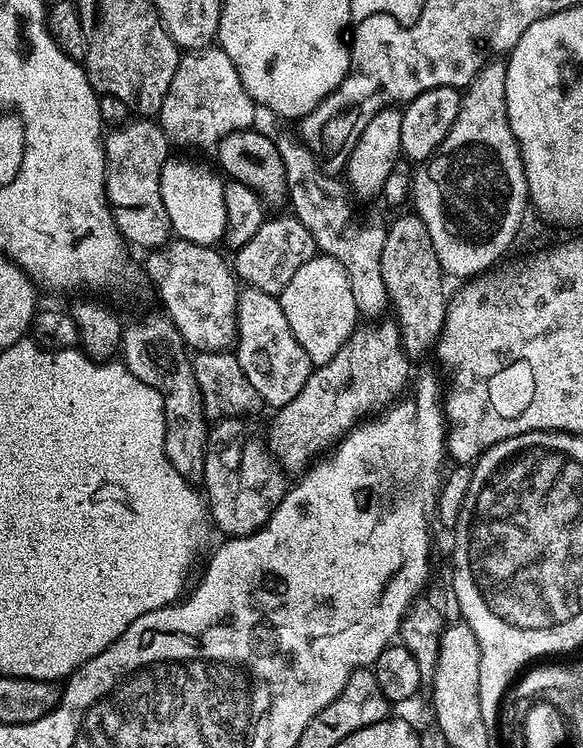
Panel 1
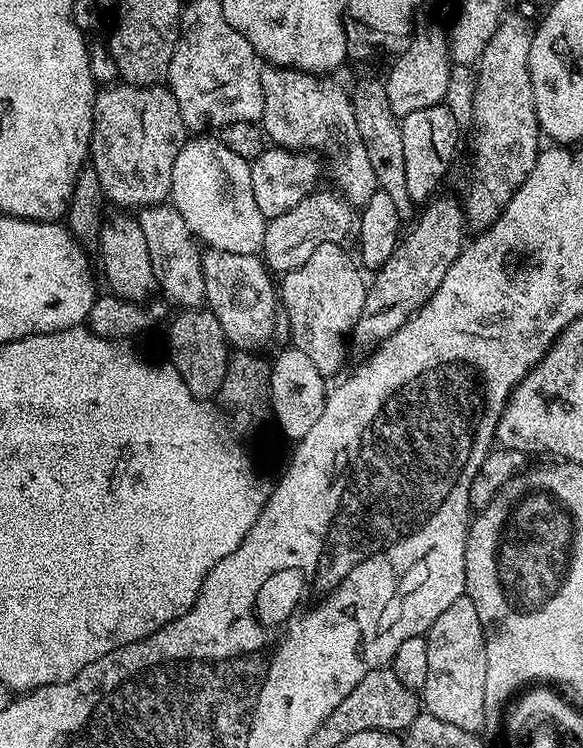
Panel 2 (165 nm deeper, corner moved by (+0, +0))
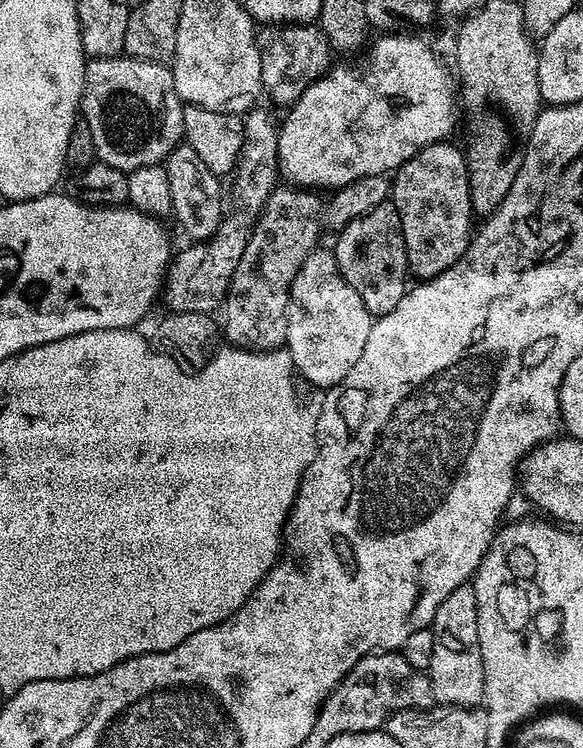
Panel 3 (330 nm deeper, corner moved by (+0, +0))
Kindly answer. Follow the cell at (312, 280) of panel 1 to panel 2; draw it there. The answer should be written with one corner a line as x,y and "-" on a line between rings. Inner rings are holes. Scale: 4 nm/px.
323,244
318,246
318,250
314,250
314,254
310,254
310,258
306,258
306,262
302,262
302,266
298,266
293,272
283,273
282,279
284,281
279,281
278,284
278,296
282,301
282,312
288,315
288,328
292,331
292,340
291,343
298,350
302,350
302,353
306,354
307,357
311,359
312,362
316,365
318,370
325,378
331,378
336,371
344,364
344,355
347,354
348,348
350,349
350,337
356,328
356,323
358,318
362,314
362,306
366,306
366,294
368,293
368,284
366,280
363,280
360,277
361,269
358,267
357,261
354,259
353,253
352,256
347,252
347,247
344,244

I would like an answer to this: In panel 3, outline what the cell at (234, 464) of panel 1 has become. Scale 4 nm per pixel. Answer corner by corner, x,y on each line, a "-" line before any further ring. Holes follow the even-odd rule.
277,186
268,196
260,214
252,228
246,250
242,250
242,258
238,258
238,270
234,270
232,281
228,287
228,297
224,299
222,308
222,336
229,345
246,348
249,352
280,350
287,345
286,326
288,325
288,303
290,290
298,270
302,270
302,262
306,262
309,254
316,251
320,236
320,228
312,216
321,215
322,200
315,191
295,186

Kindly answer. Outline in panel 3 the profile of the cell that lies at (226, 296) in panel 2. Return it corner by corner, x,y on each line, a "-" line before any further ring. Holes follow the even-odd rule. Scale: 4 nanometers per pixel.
187,142
176,145
174,151
168,155
166,167
170,178
171,215
176,216
177,222
184,227
189,241
207,241
220,229
220,222
226,215
226,207
224,208
223,202
220,201
221,177
212,173
210,166
206,166
206,162
198,158
194,146
190,146

